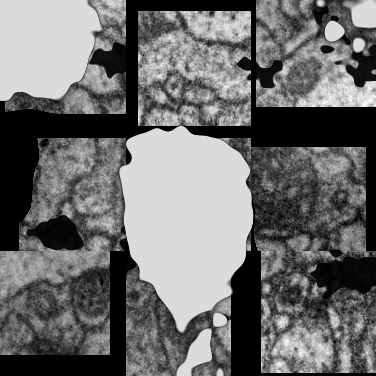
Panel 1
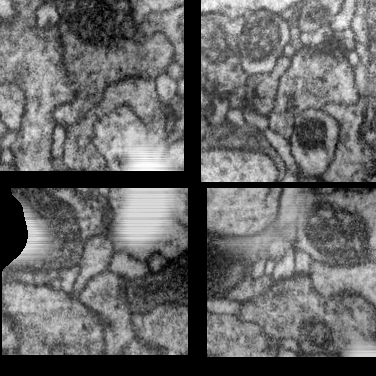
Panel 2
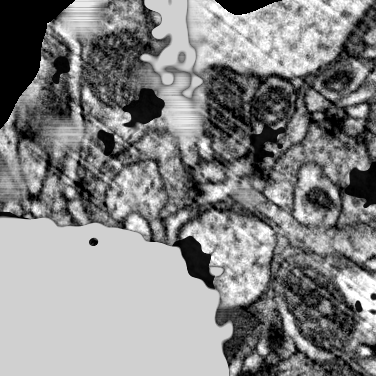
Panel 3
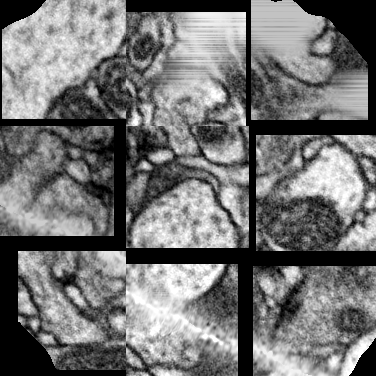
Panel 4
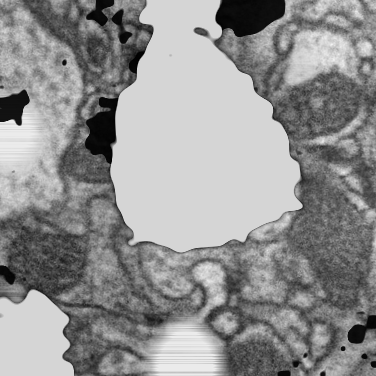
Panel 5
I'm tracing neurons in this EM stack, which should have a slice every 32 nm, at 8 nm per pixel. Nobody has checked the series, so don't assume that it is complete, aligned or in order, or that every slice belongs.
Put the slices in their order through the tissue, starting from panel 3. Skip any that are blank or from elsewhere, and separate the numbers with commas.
3, 5, 4, 2, 1

